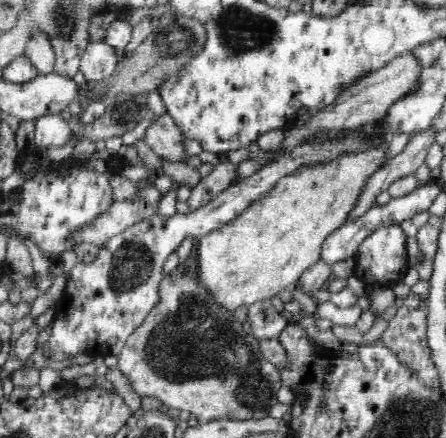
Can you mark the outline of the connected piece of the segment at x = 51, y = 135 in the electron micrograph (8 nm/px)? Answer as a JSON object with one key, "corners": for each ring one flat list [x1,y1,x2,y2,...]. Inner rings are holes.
{"corners":[[61,113,41,116,34,124,34,142,39,149,62,146,70,133,68,121]]}

